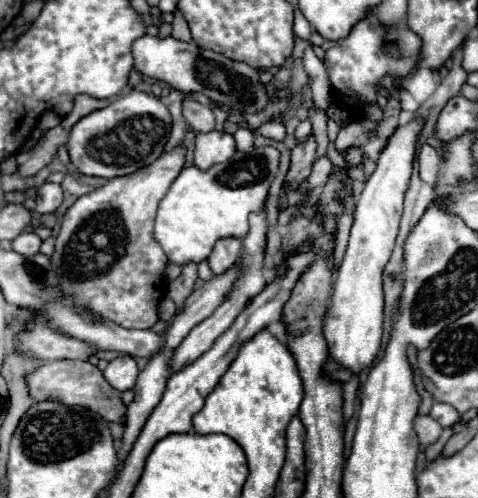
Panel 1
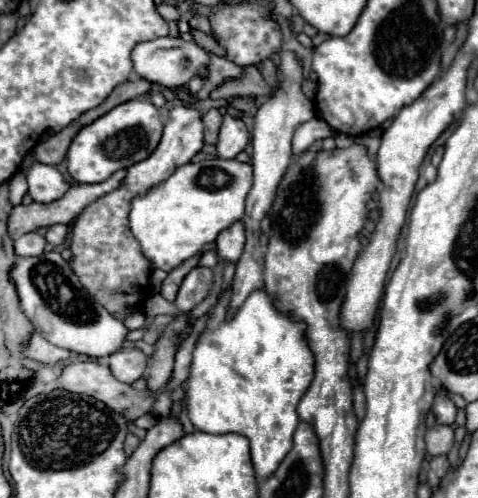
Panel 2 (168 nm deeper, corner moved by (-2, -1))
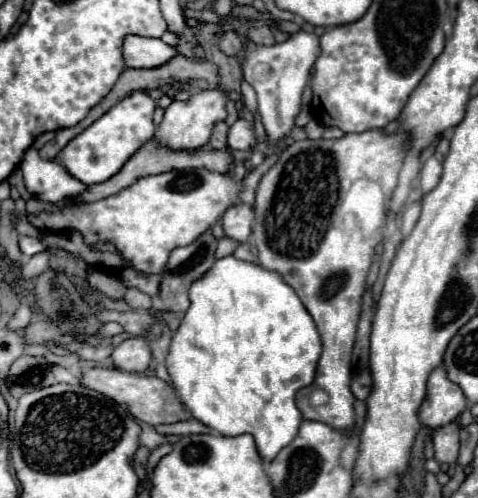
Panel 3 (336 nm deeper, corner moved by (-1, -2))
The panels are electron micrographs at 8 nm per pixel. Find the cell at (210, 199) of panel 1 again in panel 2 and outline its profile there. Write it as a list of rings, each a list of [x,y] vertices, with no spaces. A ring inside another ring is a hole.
[[[203,160],[177,168],[165,182],[143,198],[131,200],[129,226],[139,240],[143,254],[155,268],[171,272],[183,260],[199,254],[205,244],[215,242],[223,228],[243,220],[243,202],[253,184],[251,164],[239,160]]]

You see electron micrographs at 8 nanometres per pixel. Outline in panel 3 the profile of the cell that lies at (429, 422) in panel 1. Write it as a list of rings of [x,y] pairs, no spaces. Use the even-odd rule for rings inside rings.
[[[456,423],[444,425],[434,433],[434,449],[436,449],[436,459],[442,459],[438,463],[446,463],[446,465],[454,465],[458,459],[458,447],[460,447],[460,439],[458,439],[460,427]]]

